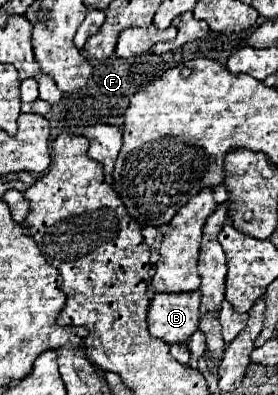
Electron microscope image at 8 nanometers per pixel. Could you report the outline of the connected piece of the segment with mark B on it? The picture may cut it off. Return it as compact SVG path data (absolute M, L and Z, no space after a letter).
M200 291L156 293L148 309L148 329L152 337L166 343L186 343L198 329Z

